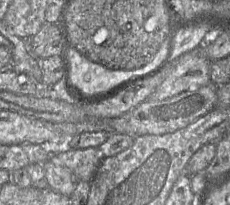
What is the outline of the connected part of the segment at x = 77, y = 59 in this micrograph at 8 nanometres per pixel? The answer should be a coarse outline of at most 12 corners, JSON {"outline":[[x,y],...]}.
{"outline":[[166,38],[155,57],[134,70],[109,69],[68,44],[63,57],[71,85],[87,99],[110,94],[153,71],[165,58]]}

